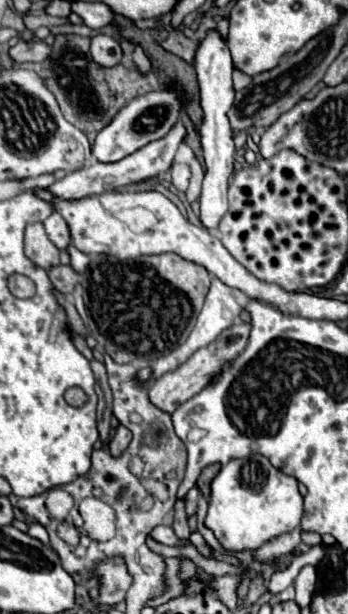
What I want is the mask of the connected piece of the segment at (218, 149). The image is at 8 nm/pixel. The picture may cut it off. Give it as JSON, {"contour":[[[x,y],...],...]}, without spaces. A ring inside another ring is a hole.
{"contour":[[[214,30],[210,32],[198,46],[196,52],[196,74],[200,84],[200,106],[204,112],[202,126],[198,130],[200,144],[204,150],[204,162],[206,162],[206,176],[200,196],[200,220],[208,230],[216,230],[220,218],[228,210],[228,180],[234,174],[234,142],[232,142],[232,128],[228,120],[228,110],[234,102],[234,88],[232,88],[232,56],[220,34]]]}

